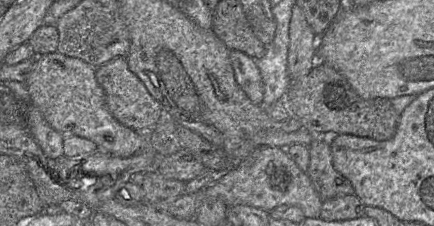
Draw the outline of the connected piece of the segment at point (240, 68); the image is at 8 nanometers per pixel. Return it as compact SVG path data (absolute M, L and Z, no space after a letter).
M231 50L230 60L239 86L254 104L261 105L264 86L256 60L236 50Z

